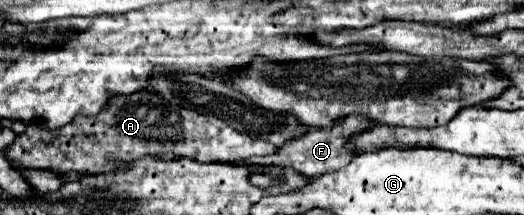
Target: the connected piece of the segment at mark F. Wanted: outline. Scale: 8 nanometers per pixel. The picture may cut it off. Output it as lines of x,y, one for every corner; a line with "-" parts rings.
348,116
346,120
338,122
332,128
312,128
304,136
288,140
274,156
254,158
254,160
248,160
248,162
238,162
238,164
264,164
264,166
270,166
274,162
278,166
292,166
294,170
298,170
300,174
304,174
308,178
318,178
326,172
342,170
342,166
348,166
354,160
354,156
358,156
358,154
350,154
350,150
342,150
342,142
346,142
346,138
350,138
350,134
358,134
358,130
366,130
366,126
374,126
374,124
376,122
370,120
370,118

